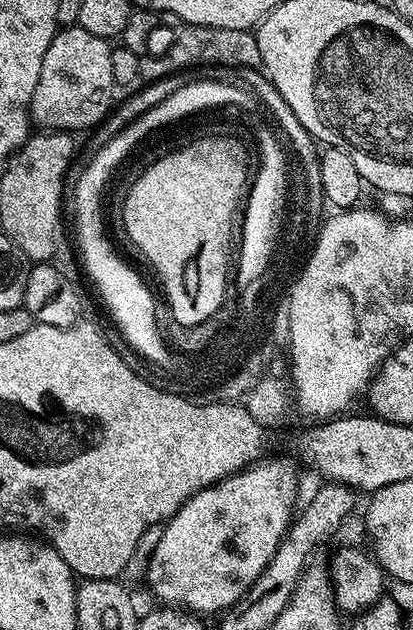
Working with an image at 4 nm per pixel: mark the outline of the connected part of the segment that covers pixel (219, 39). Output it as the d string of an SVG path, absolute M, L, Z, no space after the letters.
M185 24L176 31L175 36L177 36L177 39L162 54L149 52L142 57L141 78L145 82L154 82L172 74L192 71L192 66L194 68L202 66L214 68L222 68L221 66L230 66L230 68L251 66L257 68L261 66L259 44L253 30L211 28L210 26L190 26Z

